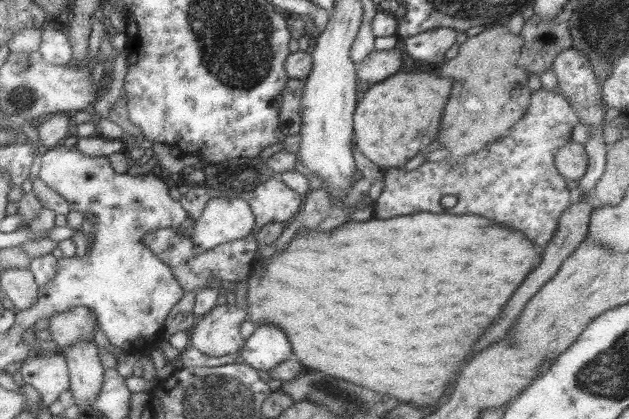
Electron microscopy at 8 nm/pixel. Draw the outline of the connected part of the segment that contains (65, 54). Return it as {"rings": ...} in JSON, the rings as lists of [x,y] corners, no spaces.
{"rings":[[[53,23],[42,27],[38,51],[46,63],[54,65],[65,65],[72,57],[72,46],[67,35],[55,28]]]}

